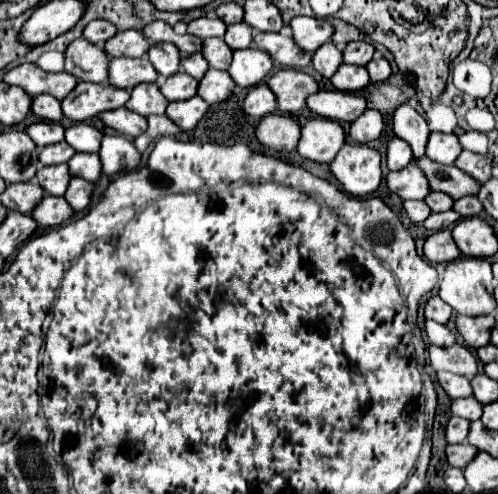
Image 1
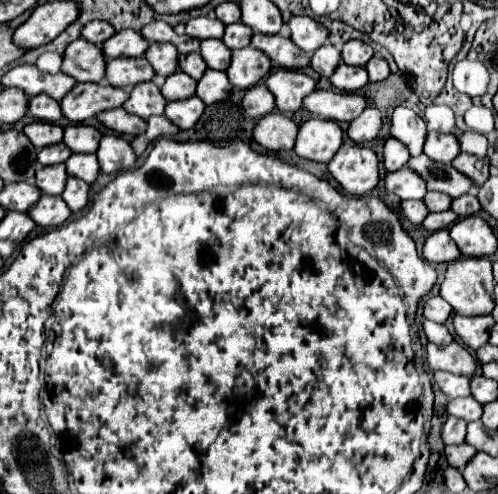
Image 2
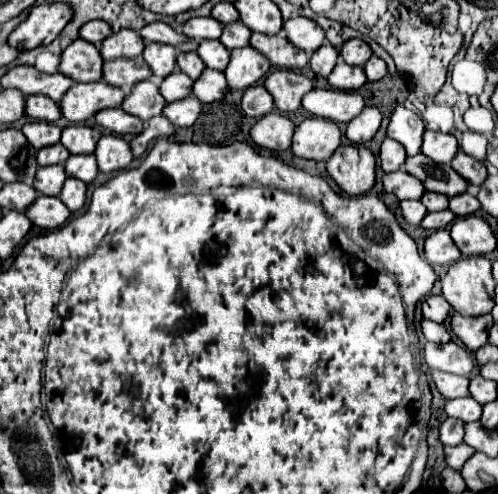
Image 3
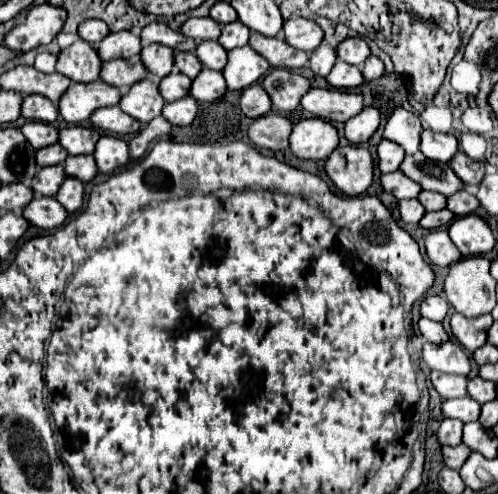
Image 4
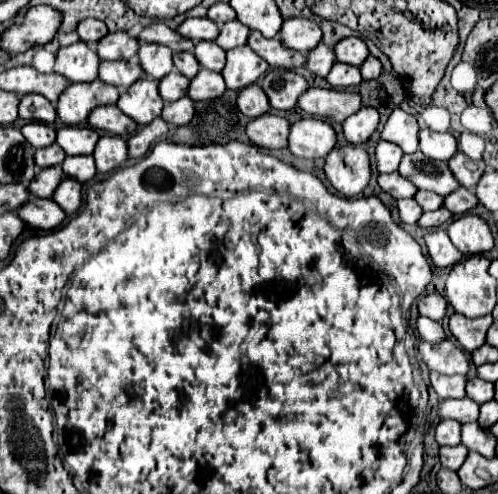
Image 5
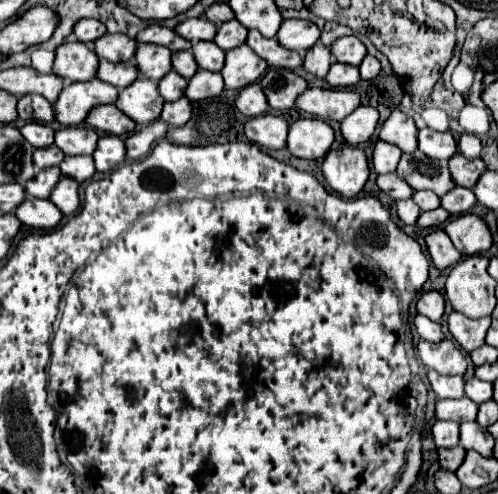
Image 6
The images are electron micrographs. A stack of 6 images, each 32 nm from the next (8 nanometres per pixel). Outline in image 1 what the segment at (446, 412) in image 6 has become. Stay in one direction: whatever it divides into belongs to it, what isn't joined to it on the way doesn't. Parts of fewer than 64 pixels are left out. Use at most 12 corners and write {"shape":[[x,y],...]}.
{"shape":[[474,396],[452,402],[452,414],[472,422],[482,416]]}

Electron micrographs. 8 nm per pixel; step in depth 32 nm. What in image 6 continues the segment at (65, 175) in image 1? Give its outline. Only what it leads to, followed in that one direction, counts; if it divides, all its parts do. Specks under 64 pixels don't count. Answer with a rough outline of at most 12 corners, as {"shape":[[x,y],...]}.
{"shape":[[44,168],[26,184],[28,194],[50,198],[62,178],[56,168]]}

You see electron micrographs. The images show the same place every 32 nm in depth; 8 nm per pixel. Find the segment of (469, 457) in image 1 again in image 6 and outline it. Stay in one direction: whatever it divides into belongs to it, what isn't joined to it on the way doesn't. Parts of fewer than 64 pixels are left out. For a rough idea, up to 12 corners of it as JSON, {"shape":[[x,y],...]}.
{"shape":[[438,448],[440,466],[456,472],[466,450]]}

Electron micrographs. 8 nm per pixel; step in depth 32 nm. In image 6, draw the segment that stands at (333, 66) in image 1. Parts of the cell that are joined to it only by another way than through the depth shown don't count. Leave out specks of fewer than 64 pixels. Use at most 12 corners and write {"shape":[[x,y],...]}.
{"shape":[[318,42],[308,50],[304,68],[324,78],[332,66],[332,52]]}

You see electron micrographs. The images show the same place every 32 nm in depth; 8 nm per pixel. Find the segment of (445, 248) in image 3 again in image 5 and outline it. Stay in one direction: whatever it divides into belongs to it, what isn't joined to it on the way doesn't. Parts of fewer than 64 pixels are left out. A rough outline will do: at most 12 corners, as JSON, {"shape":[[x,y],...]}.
{"shape":[[444,228],[426,234],[434,266],[448,268],[462,256]]}

